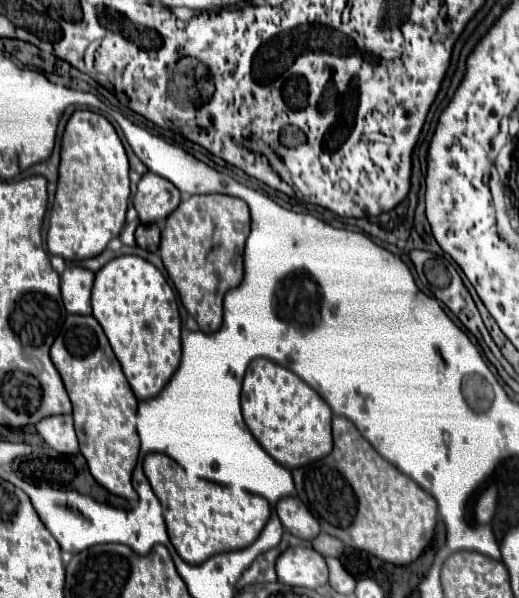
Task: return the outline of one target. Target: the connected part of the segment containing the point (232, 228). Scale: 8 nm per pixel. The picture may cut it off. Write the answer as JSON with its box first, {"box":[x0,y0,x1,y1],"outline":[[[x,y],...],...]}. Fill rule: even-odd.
{"box":[159,194,249,332],"outline":[[[225,194],[189,196],[181,200],[175,212],[171,212],[161,230],[159,254],[163,266],[175,284],[185,310],[197,320],[199,330],[215,332],[223,320],[223,294],[235,288],[243,278],[243,244],[249,232],[247,204],[239,198]],[[227,264],[227,274],[225,274]]]}

